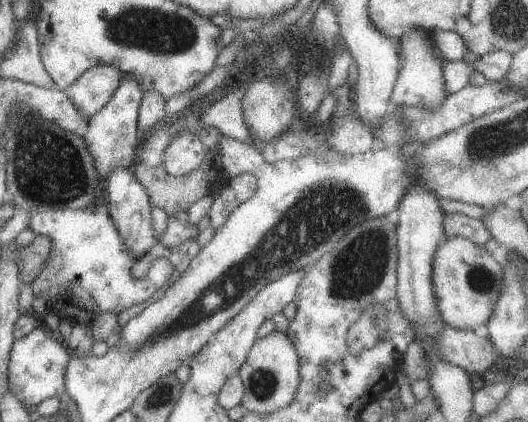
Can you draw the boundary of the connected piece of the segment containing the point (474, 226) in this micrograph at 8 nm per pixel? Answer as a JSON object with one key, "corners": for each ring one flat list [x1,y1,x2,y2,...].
{"corners":[[461,213,443,214,442,227,444,238,460,236,480,247,490,238,481,219,474,219]]}

